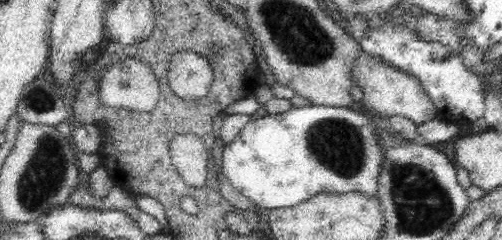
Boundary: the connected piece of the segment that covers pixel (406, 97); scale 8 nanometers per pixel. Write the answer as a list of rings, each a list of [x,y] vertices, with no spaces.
[[[363,55],[356,60],[356,67],[352,73],[352,83],[357,83],[363,90],[364,99],[362,104],[377,113],[380,118],[403,117],[412,123],[424,125],[439,118],[436,106],[430,100],[422,84],[413,75],[404,73],[395,67],[386,65],[380,59]]]

